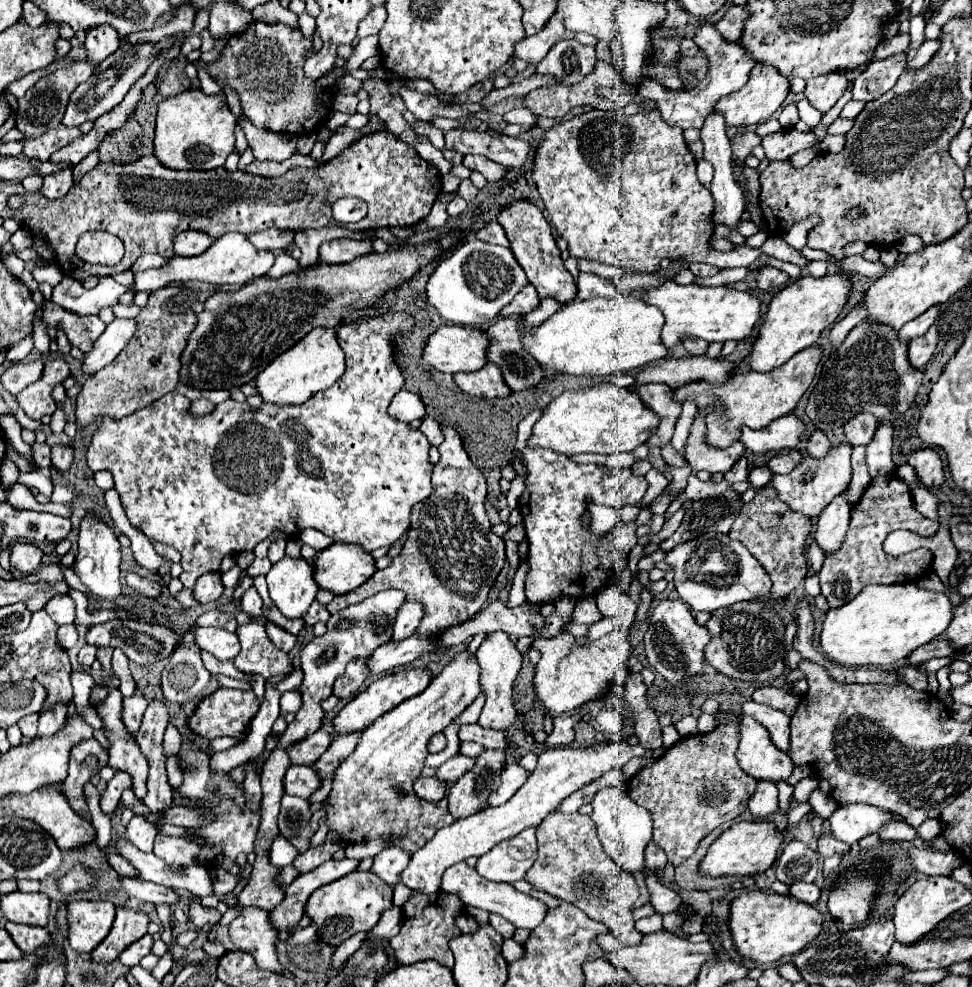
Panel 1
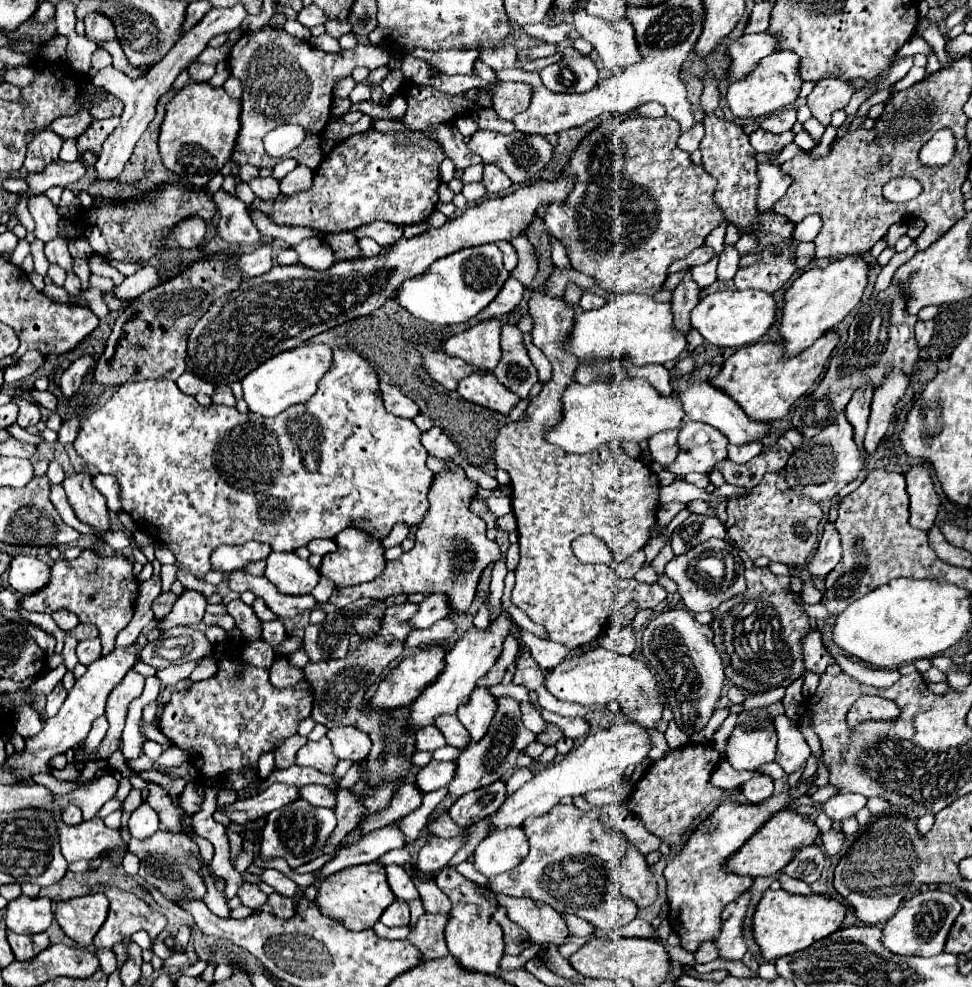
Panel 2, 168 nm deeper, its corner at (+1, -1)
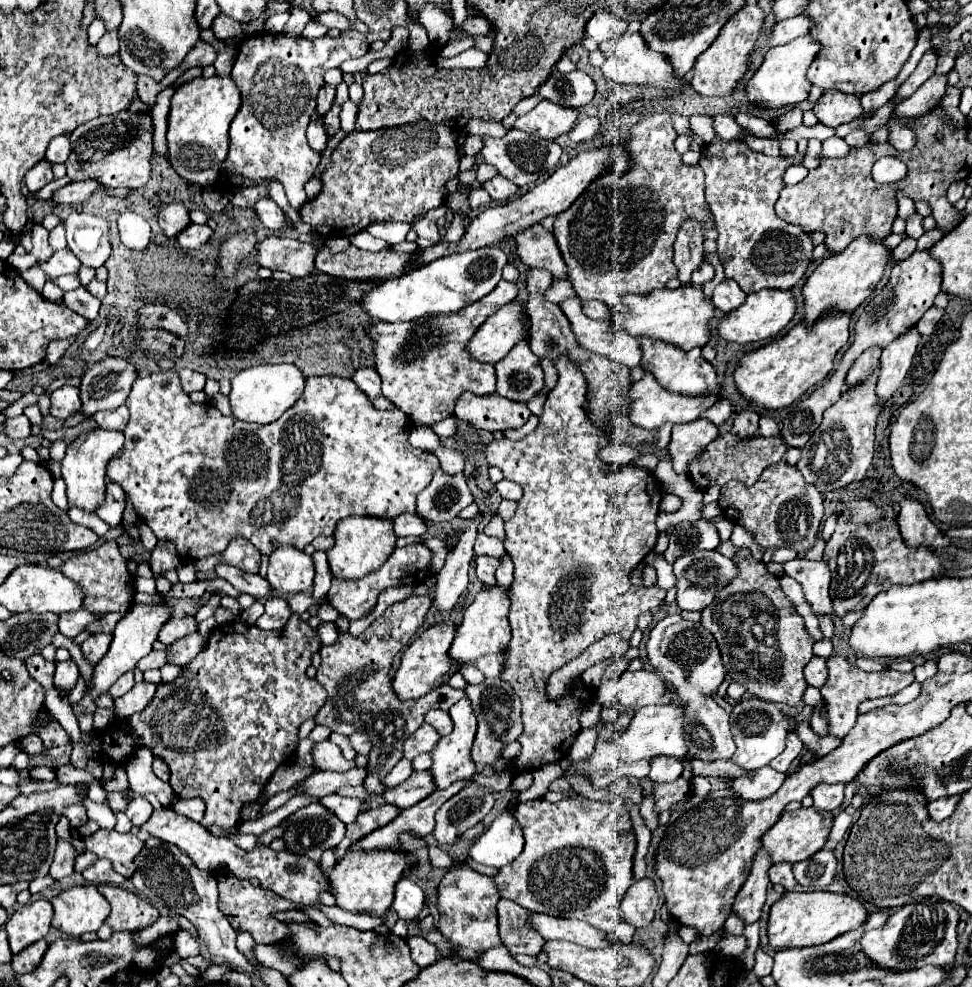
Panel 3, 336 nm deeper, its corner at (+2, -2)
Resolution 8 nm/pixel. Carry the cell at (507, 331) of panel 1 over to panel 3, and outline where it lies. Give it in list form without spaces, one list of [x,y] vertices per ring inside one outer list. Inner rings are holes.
[[[518,342],[498,364],[498,394],[514,400],[528,402],[544,390],[544,372],[540,366],[540,358],[532,354],[528,342]]]

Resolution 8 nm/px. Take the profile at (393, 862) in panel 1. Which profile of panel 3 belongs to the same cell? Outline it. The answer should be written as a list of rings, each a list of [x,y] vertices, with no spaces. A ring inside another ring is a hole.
[[[402,878],[396,884],[396,898],[392,908],[400,920],[414,920],[424,908],[424,892],[410,878]]]

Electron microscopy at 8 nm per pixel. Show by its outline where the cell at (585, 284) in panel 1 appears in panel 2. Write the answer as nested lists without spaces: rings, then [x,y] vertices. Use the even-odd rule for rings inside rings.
[[[585,291],[583,297],[581,297],[581,301],[579,301],[579,307],[585,309],[585,311],[587,309],[599,309],[603,305],[605,305],[605,299],[599,297],[599,295],[595,295],[595,293],[589,293],[589,291]]]

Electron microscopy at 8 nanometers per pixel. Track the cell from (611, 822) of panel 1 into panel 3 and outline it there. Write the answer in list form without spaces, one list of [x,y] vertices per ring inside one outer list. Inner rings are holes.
[[[648,878],[634,882],[628,888],[626,898],[622,902],[622,912],[624,912],[622,920],[634,928],[648,928],[654,920],[656,906],[658,906],[658,894],[654,882]]]

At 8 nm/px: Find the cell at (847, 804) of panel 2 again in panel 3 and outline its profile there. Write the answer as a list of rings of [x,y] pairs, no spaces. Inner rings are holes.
[[[818,784],[810,792],[814,798],[814,808],[824,812],[834,812],[844,800],[844,784]]]

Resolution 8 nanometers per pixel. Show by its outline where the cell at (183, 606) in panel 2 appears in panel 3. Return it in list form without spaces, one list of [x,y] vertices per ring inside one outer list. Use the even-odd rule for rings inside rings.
[[[170,618],[170,620],[162,626],[162,630],[160,630],[160,634],[158,634],[158,640],[168,646],[168,644],[174,644],[176,640],[180,640],[180,638],[192,634],[192,632],[196,632],[196,622],[194,622],[194,618],[182,618],[182,620]]]

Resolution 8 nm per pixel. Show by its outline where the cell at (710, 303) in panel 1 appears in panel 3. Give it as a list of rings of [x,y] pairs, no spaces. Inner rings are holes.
[[[760,290],[746,298],[746,302],[734,310],[730,316],[724,316],[724,320],[718,324],[718,334],[724,340],[738,342],[738,344],[750,344],[750,342],[762,342],[776,338],[780,330],[788,326],[788,322],[796,314],[796,298],[790,290]]]

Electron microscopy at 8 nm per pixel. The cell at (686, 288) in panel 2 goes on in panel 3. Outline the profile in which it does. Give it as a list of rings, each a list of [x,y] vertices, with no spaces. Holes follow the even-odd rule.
[[[686,220],[682,224],[682,232],[674,242],[674,264],[678,266],[678,280],[682,286],[688,286],[690,274],[704,260],[704,236],[698,222]]]

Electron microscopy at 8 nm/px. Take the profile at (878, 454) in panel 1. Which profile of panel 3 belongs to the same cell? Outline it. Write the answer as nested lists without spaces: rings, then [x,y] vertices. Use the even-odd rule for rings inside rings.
[[[916,326],[908,330],[908,334],[900,334],[890,346],[884,348],[882,352],[882,370],[878,378],[878,388],[876,394],[880,396],[882,402],[890,400],[892,394],[902,386],[906,372],[912,364],[912,358],[916,354],[920,342],[920,334],[916,332]]]

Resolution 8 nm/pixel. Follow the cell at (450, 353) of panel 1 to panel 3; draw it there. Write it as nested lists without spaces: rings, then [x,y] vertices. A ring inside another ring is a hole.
[[[512,300],[510,304],[502,306],[494,316],[490,316],[468,342],[468,352],[480,360],[496,364],[502,360],[520,340],[528,334],[528,316],[524,310],[524,302]],[[518,316],[518,326],[516,326]],[[518,328],[518,332],[516,332]],[[522,330],[522,334],[520,334]]]

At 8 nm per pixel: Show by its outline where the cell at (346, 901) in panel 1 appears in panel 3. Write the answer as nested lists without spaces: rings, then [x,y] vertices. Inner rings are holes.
[[[378,848],[378,850],[356,850],[356,852],[348,852],[342,862],[338,862],[330,874],[330,892],[336,896],[336,904],[344,910],[350,912],[364,912],[370,916],[386,916],[386,912],[392,906],[394,900],[394,886],[396,882],[406,874],[406,870],[410,870],[416,864],[416,858],[406,852],[406,850],[386,850],[386,848]]]

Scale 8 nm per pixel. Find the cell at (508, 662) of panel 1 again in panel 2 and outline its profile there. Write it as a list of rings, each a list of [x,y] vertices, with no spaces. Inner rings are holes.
[[[477,687],[471,693],[471,701],[461,705],[457,711],[457,719],[471,733],[471,739],[477,743],[489,729],[497,709],[497,697],[489,691],[489,687]]]

